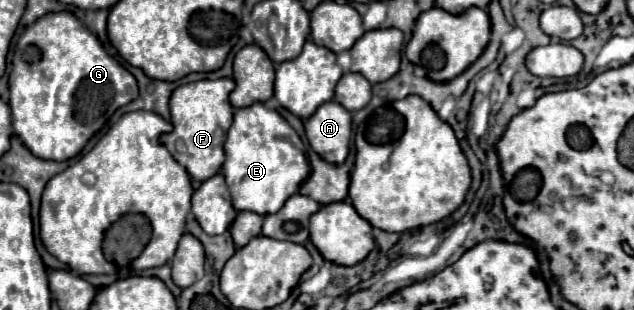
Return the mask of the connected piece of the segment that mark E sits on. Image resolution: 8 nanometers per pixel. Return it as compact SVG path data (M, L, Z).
M260 102L234 112L224 152L226 162L222 166L222 174L232 194L232 206L238 212L250 210L260 216L274 214L292 194L300 190L310 174L310 164L304 154L306 148L298 132L276 110L266 108Z

